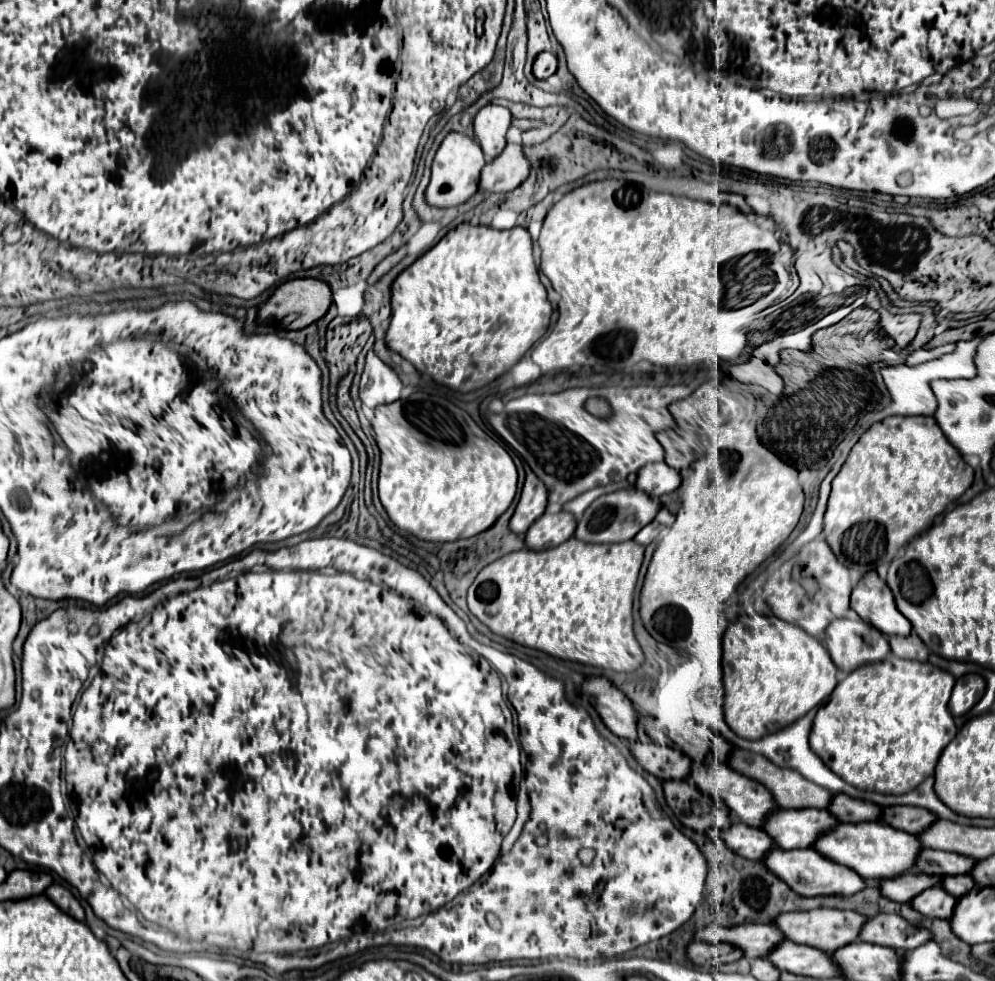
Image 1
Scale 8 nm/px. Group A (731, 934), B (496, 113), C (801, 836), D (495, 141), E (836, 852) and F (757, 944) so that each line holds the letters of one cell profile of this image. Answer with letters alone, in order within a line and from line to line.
A F
B D
C
E

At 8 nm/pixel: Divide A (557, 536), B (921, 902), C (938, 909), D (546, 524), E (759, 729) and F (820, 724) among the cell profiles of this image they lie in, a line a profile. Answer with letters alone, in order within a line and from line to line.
A D
B C
E
F

